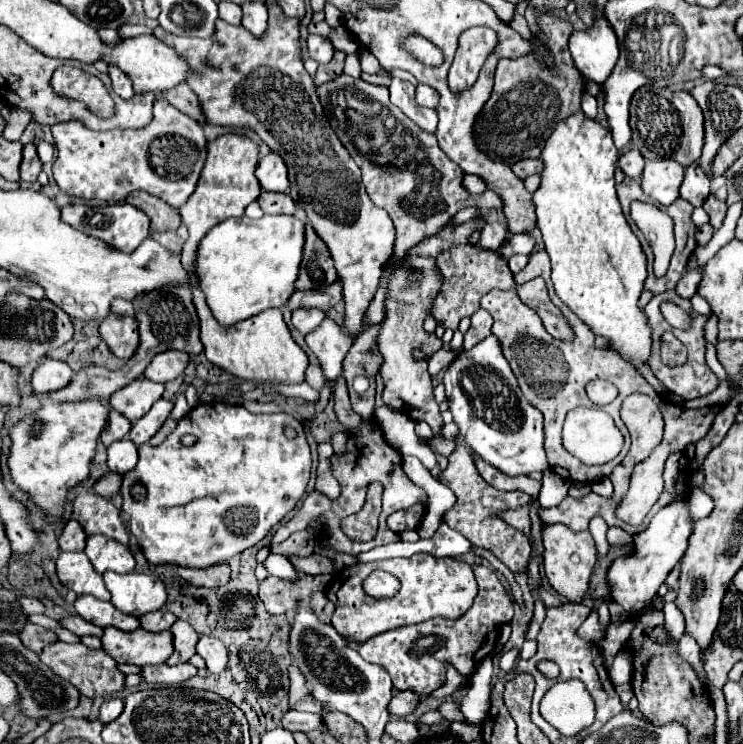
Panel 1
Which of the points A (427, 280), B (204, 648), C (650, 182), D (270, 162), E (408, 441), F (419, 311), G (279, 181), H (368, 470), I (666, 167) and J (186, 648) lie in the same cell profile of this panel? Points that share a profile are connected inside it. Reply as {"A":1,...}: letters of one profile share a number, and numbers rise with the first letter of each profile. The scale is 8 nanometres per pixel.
{"A":1,"B":2,"C":3,"D":4,"E":5,"F":1,"G":4,"H":6,"I":3,"J":7}

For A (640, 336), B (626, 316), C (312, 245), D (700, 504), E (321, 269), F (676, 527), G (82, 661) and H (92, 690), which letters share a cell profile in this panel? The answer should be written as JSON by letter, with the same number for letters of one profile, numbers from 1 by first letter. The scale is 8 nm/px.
{"A":1,"B":1,"C":2,"D":3,"E":2,"F":4,"G":5,"H":5}

